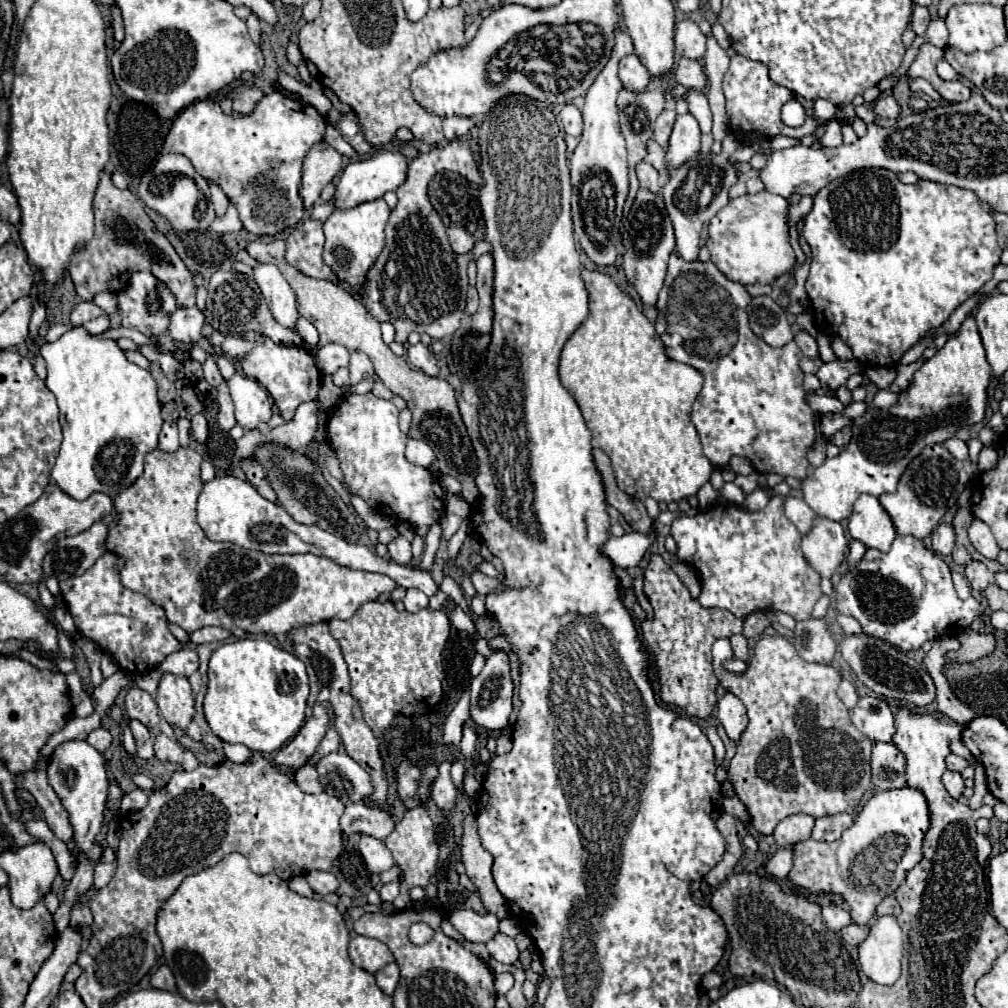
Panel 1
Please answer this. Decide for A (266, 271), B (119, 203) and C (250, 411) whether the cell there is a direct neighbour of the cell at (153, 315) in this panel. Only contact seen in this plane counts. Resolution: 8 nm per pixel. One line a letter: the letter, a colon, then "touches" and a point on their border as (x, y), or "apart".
A: apart
B: touches (157, 279)
C: apart

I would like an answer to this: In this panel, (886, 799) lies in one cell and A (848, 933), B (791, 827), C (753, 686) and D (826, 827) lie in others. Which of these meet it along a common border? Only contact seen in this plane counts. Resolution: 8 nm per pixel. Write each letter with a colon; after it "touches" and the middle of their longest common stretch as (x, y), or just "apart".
A: touches (859, 924)
B: touches (799, 841)
C: touches (859, 806)
D: touches (835, 840)

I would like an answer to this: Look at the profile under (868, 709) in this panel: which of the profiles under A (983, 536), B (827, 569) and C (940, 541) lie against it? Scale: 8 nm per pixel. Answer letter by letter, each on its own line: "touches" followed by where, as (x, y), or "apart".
A: apart
B: apart
C: apart

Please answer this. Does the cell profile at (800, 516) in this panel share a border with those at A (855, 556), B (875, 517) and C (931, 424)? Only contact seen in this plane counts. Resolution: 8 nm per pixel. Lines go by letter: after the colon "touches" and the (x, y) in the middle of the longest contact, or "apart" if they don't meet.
A: apart
B: apart
C: touches (807, 503)

